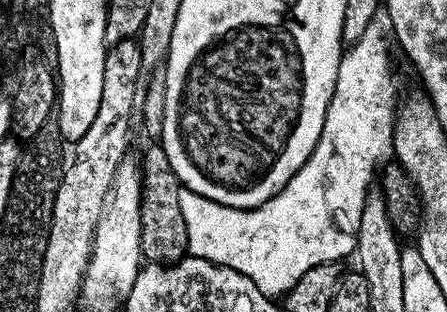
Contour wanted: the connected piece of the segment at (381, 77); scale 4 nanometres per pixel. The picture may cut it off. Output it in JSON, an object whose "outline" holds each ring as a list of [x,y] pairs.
{"outline":[[[383,21],[372,22],[357,42],[351,43],[343,51],[338,64],[334,96],[322,124],[322,136],[318,136],[318,144],[314,152],[310,152],[306,164],[302,164],[302,168],[294,172],[292,179],[273,198],[266,200],[261,206],[243,210],[206,200],[206,196],[198,196],[198,192],[181,188],[178,200],[182,207],[182,220],[186,224],[188,254],[191,257],[234,268],[234,272],[242,272],[242,276],[254,280],[263,294],[283,296],[290,288],[294,288],[294,284],[298,284],[298,280],[302,280],[302,276],[306,276],[306,272],[310,272],[312,266],[320,266],[324,262],[339,263],[340,258],[347,254],[349,257],[355,251],[360,210],[370,193],[371,186],[368,185],[374,182],[382,164],[393,157],[392,133],[398,101],[396,102],[396,78],[392,75],[392,58],[388,55],[384,30],[386,34]]]}

